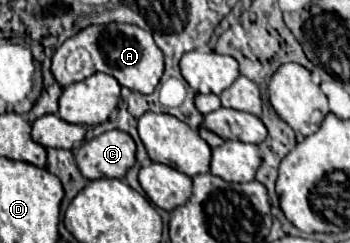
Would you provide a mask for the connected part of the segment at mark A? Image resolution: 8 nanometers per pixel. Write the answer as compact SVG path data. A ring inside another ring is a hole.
M91 24L87 28L83 28L83 32L77 32L75 36L67 38L57 52L53 54L53 64L51 64L51 72L57 78L57 82L61 86L69 86L73 82L79 82L83 78L87 78L85 74L71 74L65 68L65 58L77 50L77 48L85 48L91 54L91 62L93 62L93 70L95 72L103 72L113 76L121 86L141 92L141 94L153 94L153 90L157 88L161 76L163 76L163 52L161 48L155 44L151 32L135 26L135 24Z

